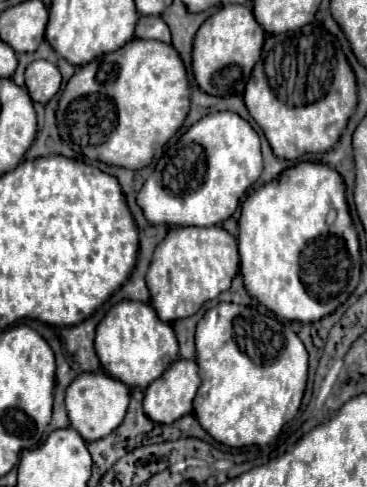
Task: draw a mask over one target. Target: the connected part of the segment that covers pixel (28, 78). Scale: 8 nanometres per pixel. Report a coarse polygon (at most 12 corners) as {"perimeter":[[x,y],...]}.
{"perimeter":[[35,60],[25,70],[33,102],[47,104],[61,86],[55,64]]}

